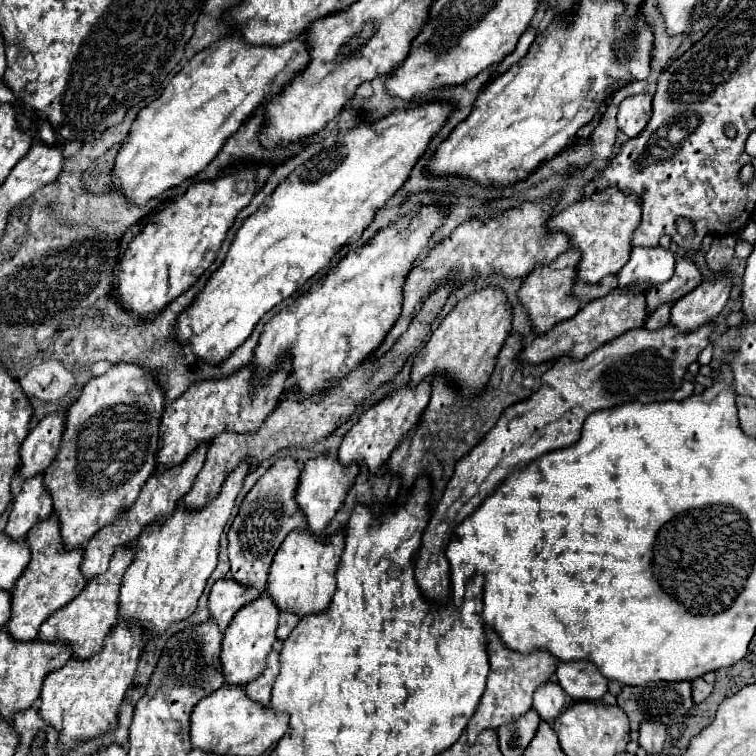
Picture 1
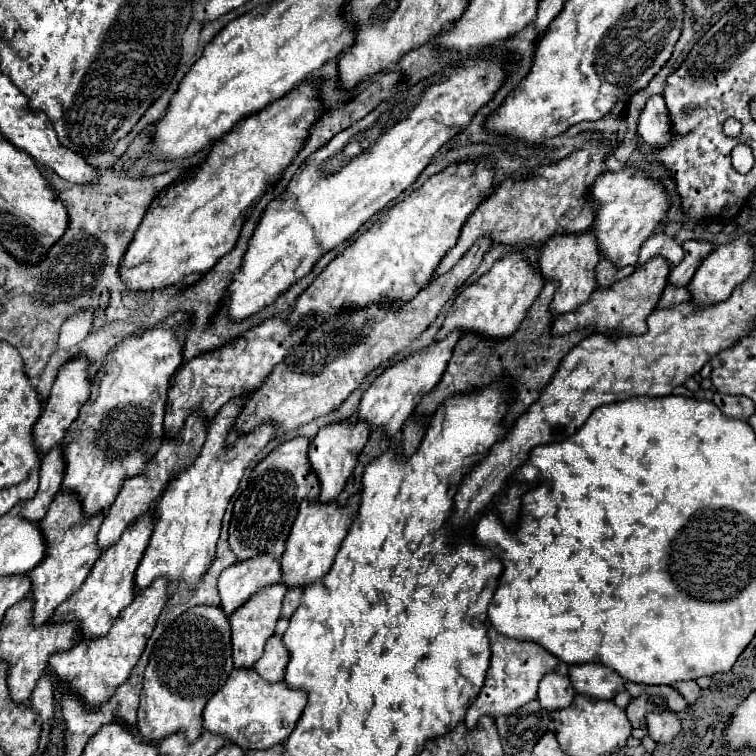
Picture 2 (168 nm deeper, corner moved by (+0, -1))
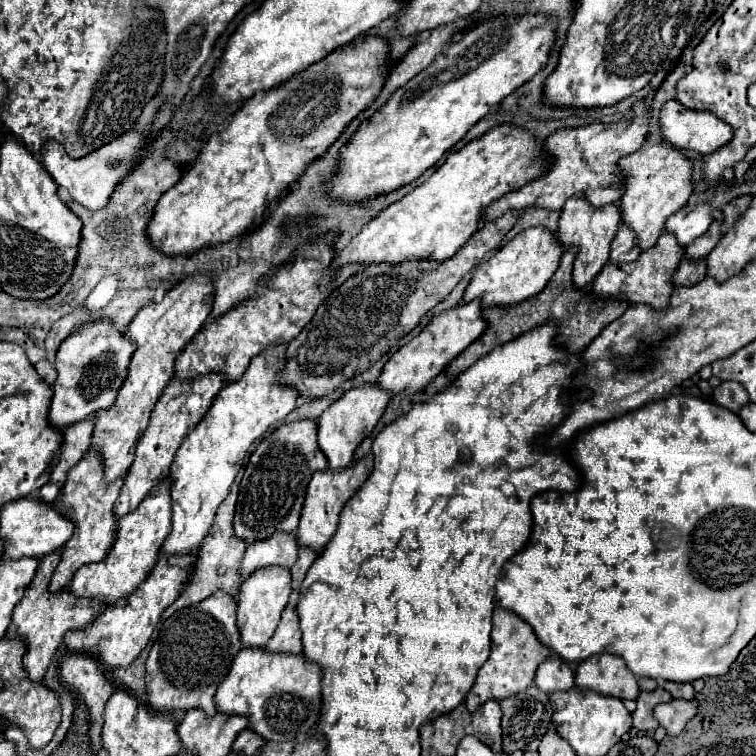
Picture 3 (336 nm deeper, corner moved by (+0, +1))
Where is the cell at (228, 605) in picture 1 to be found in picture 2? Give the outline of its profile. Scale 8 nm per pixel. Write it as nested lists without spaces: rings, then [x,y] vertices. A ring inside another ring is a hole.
[[[267,554],[225,568],[219,576],[219,596],[225,616],[231,616],[251,596],[277,582],[281,582],[279,560]]]

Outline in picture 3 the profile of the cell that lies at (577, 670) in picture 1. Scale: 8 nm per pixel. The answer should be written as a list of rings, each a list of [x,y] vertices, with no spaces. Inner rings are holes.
[[[601,654],[583,660],[575,672],[575,684],[621,700],[635,700],[639,696],[635,674],[627,670],[623,658],[613,654]]]

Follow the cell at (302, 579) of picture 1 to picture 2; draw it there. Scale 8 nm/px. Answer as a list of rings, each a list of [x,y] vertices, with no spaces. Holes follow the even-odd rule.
[[[359,494],[351,496],[347,504],[341,508],[337,502],[321,504],[321,502],[301,502],[297,520],[289,532],[289,540],[285,544],[285,552],[281,556],[281,574],[287,588],[305,588],[317,580],[323,580],[333,566],[337,550],[347,536],[355,516],[359,510]]]

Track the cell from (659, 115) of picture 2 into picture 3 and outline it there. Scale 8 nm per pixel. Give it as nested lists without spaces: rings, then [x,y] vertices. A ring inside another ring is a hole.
[[[669,100],[663,106],[659,126],[661,126],[665,142],[669,142],[671,146],[675,146],[679,150],[693,150],[703,156],[717,152],[719,148],[723,148],[727,142],[733,140],[733,128],[729,124],[725,124],[717,118],[711,124],[711,114],[707,110],[689,110],[685,106],[681,106],[677,100]]]

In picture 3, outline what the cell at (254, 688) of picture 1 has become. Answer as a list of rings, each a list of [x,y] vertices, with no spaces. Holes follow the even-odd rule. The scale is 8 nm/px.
[[[295,608],[283,610],[283,618],[279,622],[279,628],[275,630],[273,638],[267,642],[265,648],[269,652],[291,652],[291,654],[301,652],[301,630],[299,630]]]

